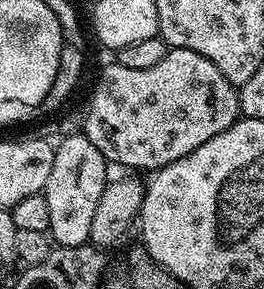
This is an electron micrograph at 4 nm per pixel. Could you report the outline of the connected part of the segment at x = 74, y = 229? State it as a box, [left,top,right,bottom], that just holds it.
[42,133,109,247]

